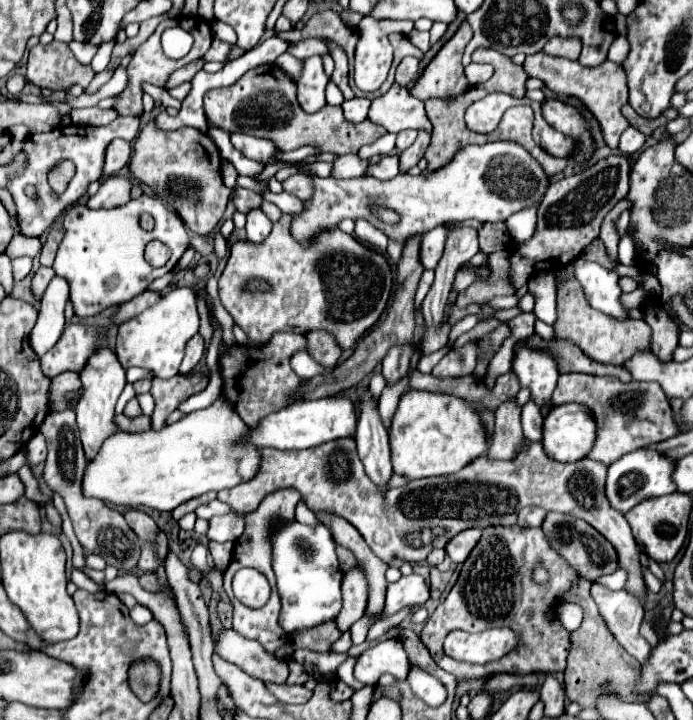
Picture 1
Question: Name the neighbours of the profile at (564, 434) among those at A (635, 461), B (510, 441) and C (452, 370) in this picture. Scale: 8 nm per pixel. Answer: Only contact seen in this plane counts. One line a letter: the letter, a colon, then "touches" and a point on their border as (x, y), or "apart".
A: apart
B: apart
C: apart

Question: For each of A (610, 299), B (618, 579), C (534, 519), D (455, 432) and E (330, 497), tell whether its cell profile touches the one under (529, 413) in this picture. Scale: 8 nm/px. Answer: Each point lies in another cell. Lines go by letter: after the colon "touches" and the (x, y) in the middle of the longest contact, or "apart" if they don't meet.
A: apart
B: apart
C: apart
D: apart
E: touches (532, 443)

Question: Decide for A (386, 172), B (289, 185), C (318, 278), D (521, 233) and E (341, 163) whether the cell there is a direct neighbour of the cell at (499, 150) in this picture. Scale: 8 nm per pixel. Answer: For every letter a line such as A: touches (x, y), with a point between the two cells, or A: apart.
A: touches (380, 178)
B: touches (311, 184)
C: touches (302, 244)
D: touches (522, 210)
E: touches (347, 177)

